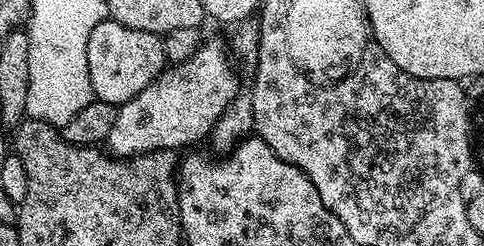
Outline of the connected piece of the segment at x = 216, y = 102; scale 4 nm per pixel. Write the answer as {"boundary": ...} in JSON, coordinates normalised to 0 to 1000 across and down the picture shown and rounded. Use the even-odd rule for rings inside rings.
{"boundary":[[[430,159],[413,179],[411,195],[382,252],[355,260],[322,317],[291,382],[267,398],[267,415],[244,427],[233,496],[233,528],[225,528],[225,561],[217,573],[227,630],[240,642],[260,642],[264,634],[289,634],[316,610],[349,602],[372,610],[386,602],[393,585],[411,585],[430,565],[465,431],[481,415],[486,378],[496,370],[498,341],[486,313],[490,297],[488,264],[473,224],[473,195],[467,175],[452,163]]]}

